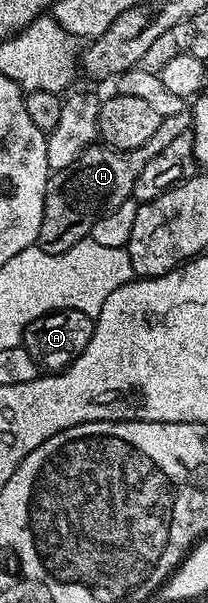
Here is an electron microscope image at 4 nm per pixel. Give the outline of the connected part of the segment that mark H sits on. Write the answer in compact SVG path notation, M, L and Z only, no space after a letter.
M190 113L169 116L161 120L157 132L153 132L151 139L141 148L113 150L106 144L92 144L81 151L73 164L54 171L48 177L45 188L45 204L37 245L45 253L59 254L86 239L95 221L106 210L117 208L117 204L132 197L133 184L137 184L141 168L145 168L145 164L149 164L149 160L153 160L153 156L157 156L161 148L166 148L177 136L188 133L190 128Z

